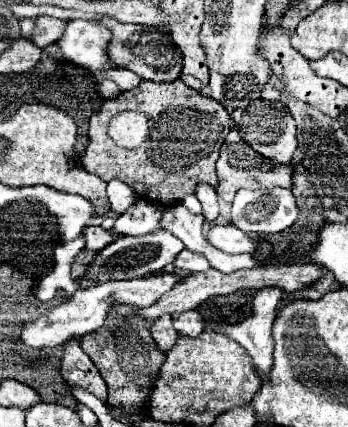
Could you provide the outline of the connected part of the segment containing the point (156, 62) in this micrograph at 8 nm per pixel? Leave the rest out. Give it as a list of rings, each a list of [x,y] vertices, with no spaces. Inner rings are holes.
[[[103,16],[101,24],[105,28],[111,28],[111,44],[107,44],[107,54],[111,56],[111,62],[117,68],[127,68],[135,72],[143,80],[151,82],[173,82],[177,80],[181,72],[181,52],[173,44],[171,36],[155,26],[143,26],[143,24],[121,24],[115,18]]]

